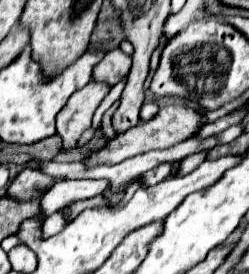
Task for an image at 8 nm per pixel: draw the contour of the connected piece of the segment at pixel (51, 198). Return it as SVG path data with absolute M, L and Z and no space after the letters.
M60 180L40 198L40 210L44 216L64 208L70 202L92 198L110 190L106 180Z

